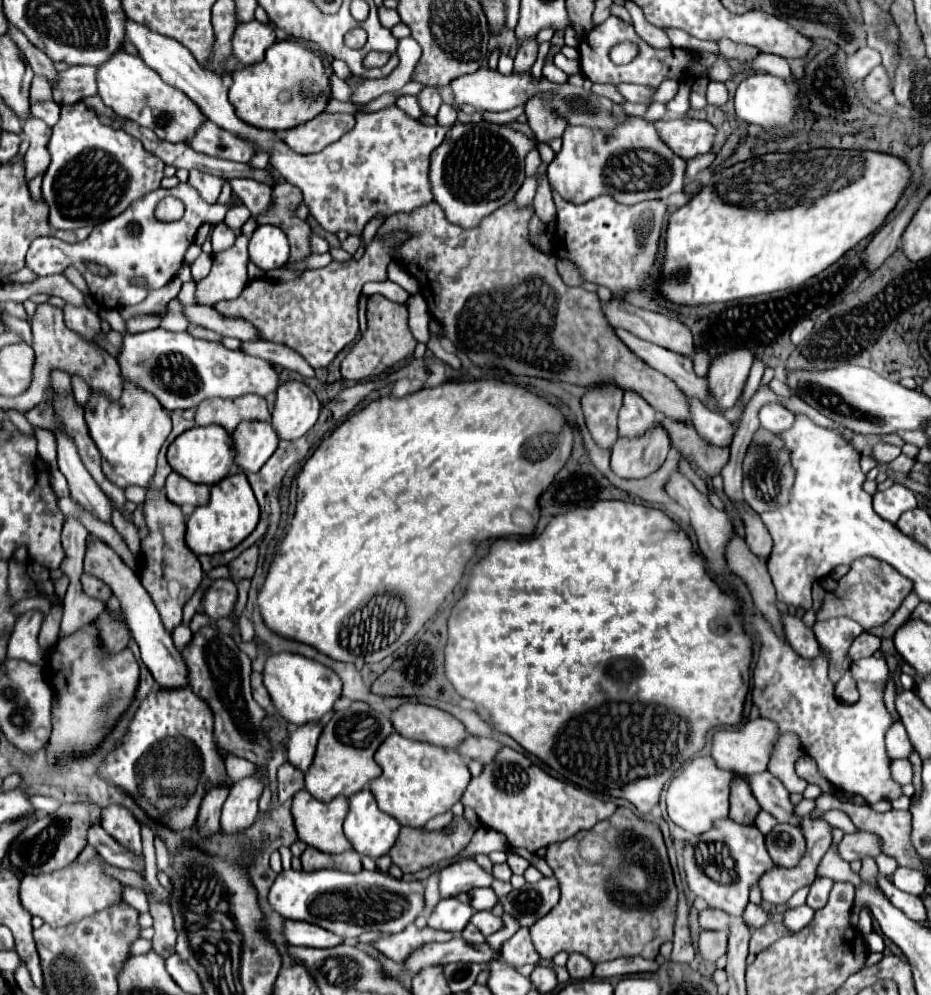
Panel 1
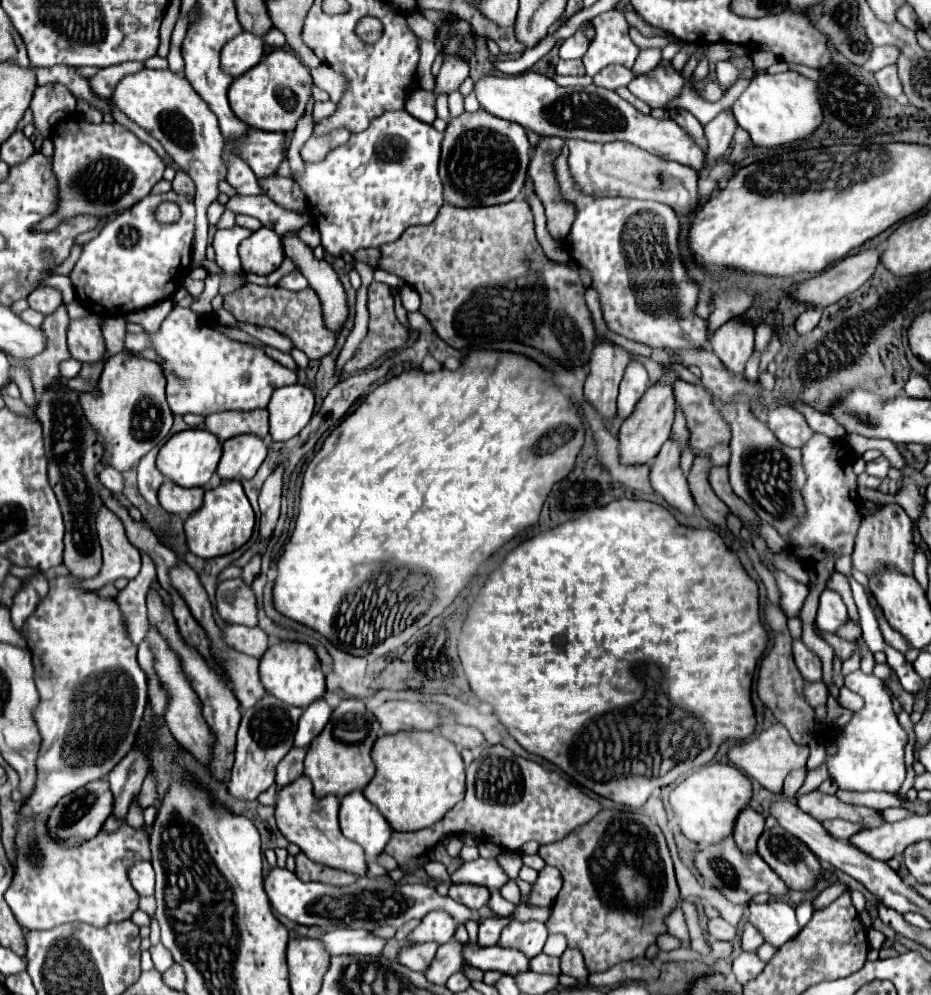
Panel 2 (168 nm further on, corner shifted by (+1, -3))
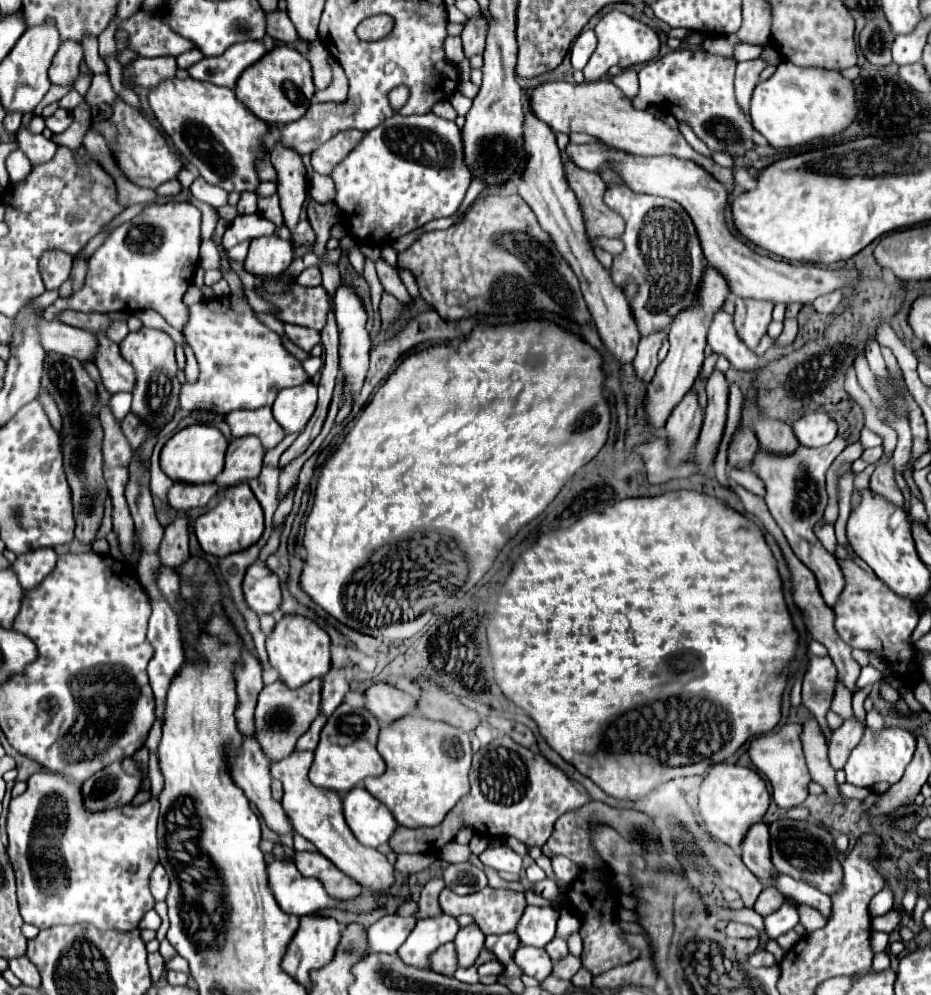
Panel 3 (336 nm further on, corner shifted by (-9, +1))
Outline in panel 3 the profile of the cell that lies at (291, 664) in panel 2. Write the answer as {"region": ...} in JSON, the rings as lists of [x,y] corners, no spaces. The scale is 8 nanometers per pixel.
{"region":[[[282,616],[266,640],[266,650],[272,668],[276,668],[280,680],[292,690],[304,686],[312,678],[324,678],[330,670],[330,638],[316,622],[304,616]]]}

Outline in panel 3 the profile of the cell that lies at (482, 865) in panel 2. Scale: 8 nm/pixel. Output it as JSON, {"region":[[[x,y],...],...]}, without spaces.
{"region":[[[502,844],[498,848],[486,848],[480,854],[480,860],[482,860],[482,864],[486,864],[498,872],[520,874],[520,870],[522,870],[522,858],[506,844]]]}

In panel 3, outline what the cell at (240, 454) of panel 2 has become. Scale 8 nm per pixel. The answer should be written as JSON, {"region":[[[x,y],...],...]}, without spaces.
{"region":[[[256,436],[234,438],[226,450],[226,466],[224,472],[216,478],[216,482],[224,486],[234,486],[252,478],[258,478],[262,470],[264,446]]]}

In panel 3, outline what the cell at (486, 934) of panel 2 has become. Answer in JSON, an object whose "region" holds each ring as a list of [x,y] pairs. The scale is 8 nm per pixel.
{"region":[[[514,932],[510,934],[492,934],[492,936],[486,936],[486,948],[496,954],[498,962],[504,966],[504,972],[502,976],[506,978],[514,978],[514,976],[522,976],[522,970],[514,964],[512,956],[514,956],[514,950],[520,946],[518,942],[518,936]]]}

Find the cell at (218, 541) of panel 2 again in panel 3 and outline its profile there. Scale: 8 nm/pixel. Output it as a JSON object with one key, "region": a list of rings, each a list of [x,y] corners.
{"region":[[[246,482],[230,486],[224,490],[220,502],[208,510],[206,514],[198,516],[194,522],[194,532],[198,536],[198,542],[206,554],[212,556],[226,556],[230,552],[240,552],[252,544],[256,544],[264,532],[264,512],[252,494],[250,486]]]}

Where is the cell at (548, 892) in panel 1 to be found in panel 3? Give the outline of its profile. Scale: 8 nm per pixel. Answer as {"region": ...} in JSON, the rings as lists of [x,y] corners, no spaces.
{"region":[[[562,856],[552,858],[552,870],[554,870],[558,882],[562,882],[562,884],[570,884],[578,876],[578,868],[568,858],[562,858]]]}

